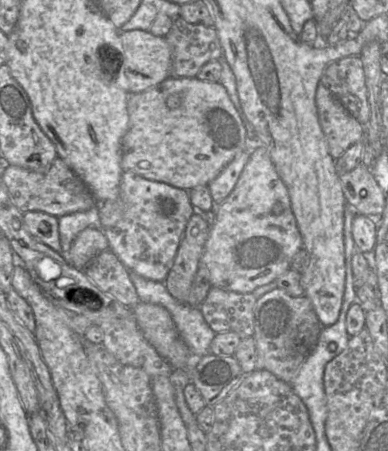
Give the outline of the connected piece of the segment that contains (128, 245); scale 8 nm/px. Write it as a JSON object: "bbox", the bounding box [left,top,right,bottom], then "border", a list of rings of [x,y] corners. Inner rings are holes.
{"bbox":[98,171,195,282],"border":[[[123,171],[117,199],[105,201],[98,206],[101,230],[108,240],[109,249],[130,272],[148,280],[164,282],[186,224],[195,213],[189,192]]]}

